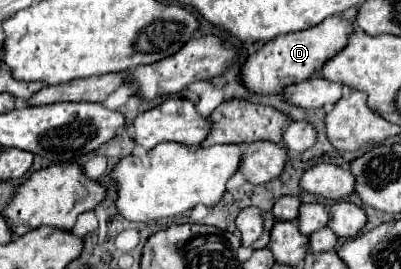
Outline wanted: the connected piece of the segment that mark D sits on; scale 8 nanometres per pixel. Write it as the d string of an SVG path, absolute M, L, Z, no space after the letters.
M329 17L327 21L315 25L315 29L305 29L303 33L287 33L283 37L277 37L275 41L265 43L251 55L247 55L243 67L239 69L241 83L251 93L263 93L263 95L277 95L283 91L283 87L299 83L309 79L325 61L327 57L333 57L347 45L347 35L351 33L351 23L343 17Z

